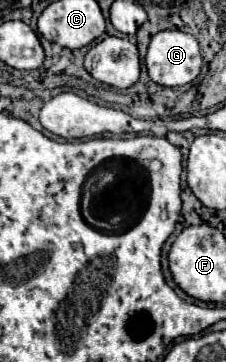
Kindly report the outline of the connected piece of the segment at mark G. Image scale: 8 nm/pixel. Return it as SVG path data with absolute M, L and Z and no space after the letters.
M159 31L157 35L153 35L149 49L147 49L147 57L145 57L145 65L149 71L149 77L163 87L179 87L179 85L187 85L191 83L203 67L203 57L201 57L201 49L197 39L191 33L183 33L183 31Z

